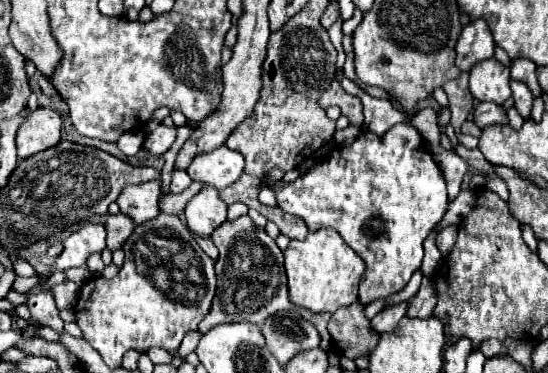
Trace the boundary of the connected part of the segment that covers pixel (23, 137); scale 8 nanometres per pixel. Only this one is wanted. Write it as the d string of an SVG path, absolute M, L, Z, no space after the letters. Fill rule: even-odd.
M35 109L17 131L17 157L25 159L59 143L61 117L51 109Z

